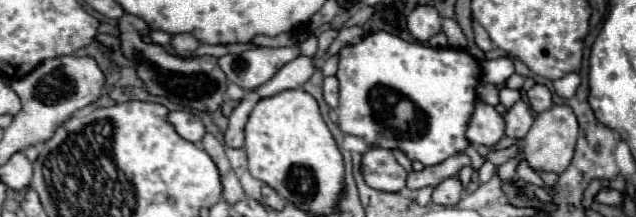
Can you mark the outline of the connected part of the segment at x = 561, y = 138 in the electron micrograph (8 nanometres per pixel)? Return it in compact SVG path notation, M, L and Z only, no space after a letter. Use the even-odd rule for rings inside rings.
M564 104L552 106L550 110L536 116L530 132L524 138L524 156L536 172L544 170L544 172L562 174L574 158L576 140L578 140L578 120L576 120L572 108L564 106Z

